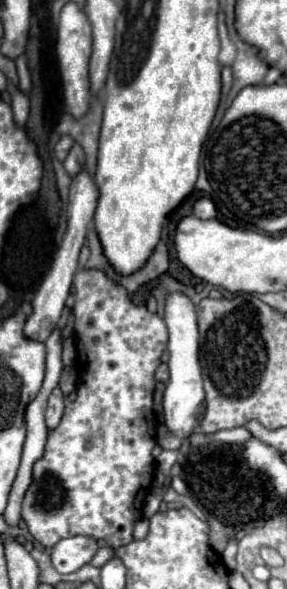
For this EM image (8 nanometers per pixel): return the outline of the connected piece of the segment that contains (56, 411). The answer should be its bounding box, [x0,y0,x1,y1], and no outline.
[47,386,65,429]

